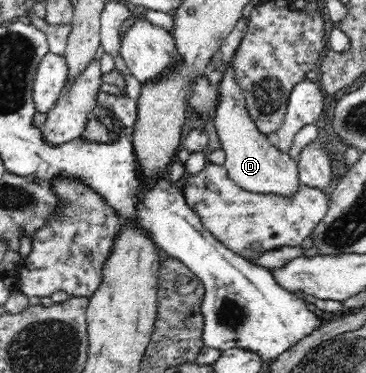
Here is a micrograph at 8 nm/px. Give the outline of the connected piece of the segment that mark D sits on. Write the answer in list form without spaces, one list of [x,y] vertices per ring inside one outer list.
[[[232,65],[226,67],[226,74],[219,85],[217,102],[210,130],[216,142],[225,152],[224,168],[229,178],[240,188],[248,192],[292,196],[300,184],[297,161],[288,153],[280,152],[270,141],[270,136],[262,134],[249,115],[244,93],[238,85]]]

